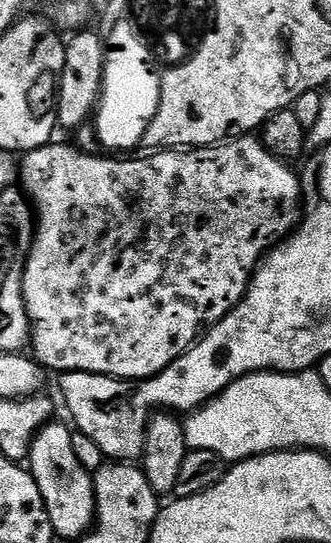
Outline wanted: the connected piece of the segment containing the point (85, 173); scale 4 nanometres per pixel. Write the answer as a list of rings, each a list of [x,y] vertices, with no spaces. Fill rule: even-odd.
[[[255,135],[231,139],[214,145],[212,149],[155,151],[147,155],[151,157],[143,157],[140,161],[114,161],[111,158],[114,156],[105,156],[109,157],[94,157],[71,145],[52,143],[31,150],[19,165],[19,181],[33,202],[37,218],[35,242],[31,244],[31,254],[27,256],[27,266],[23,272],[23,302],[32,324],[29,345],[35,348],[34,360],[44,370],[56,369],[59,375],[99,373],[102,377],[118,377],[138,383],[156,377],[169,368],[176,357],[198,342],[205,327],[216,325],[243,302],[251,275],[259,268],[265,254],[295,232],[301,220],[299,204],[303,201],[303,189],[299,186],[298,175],[291,170],[294,168],[288,162],[274,157]]]

